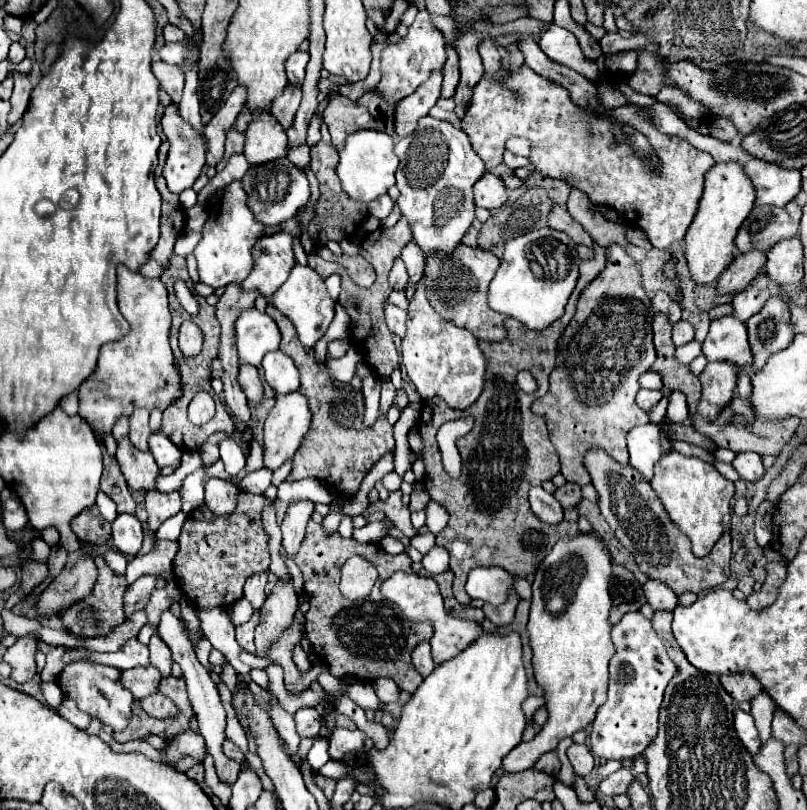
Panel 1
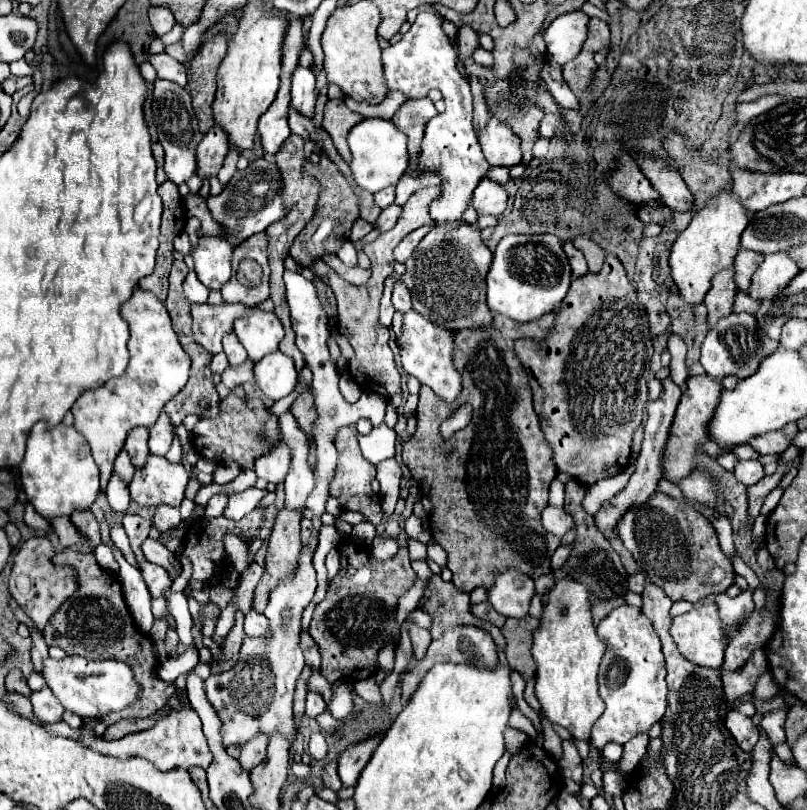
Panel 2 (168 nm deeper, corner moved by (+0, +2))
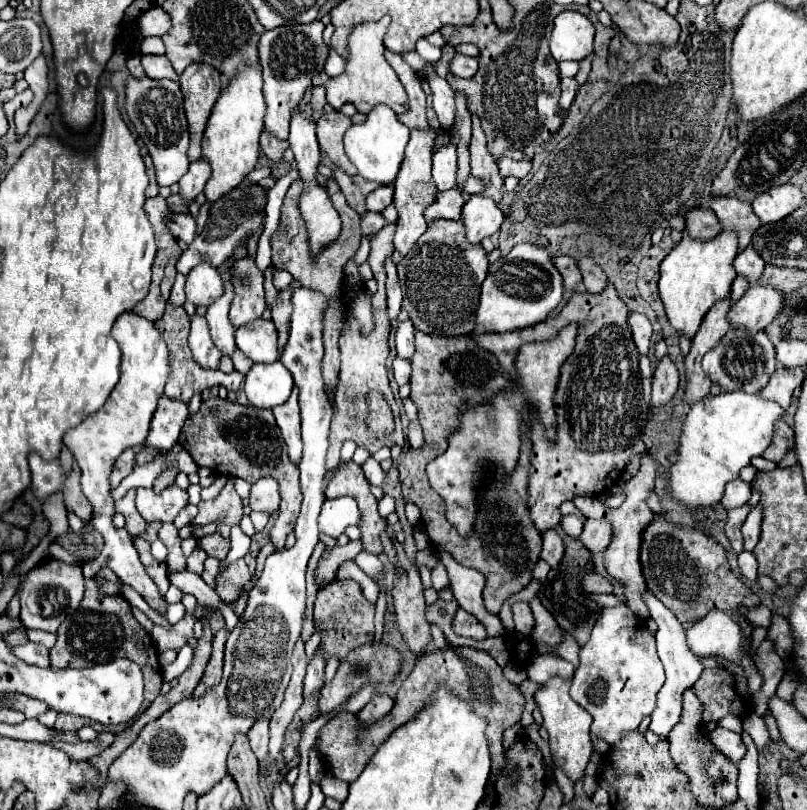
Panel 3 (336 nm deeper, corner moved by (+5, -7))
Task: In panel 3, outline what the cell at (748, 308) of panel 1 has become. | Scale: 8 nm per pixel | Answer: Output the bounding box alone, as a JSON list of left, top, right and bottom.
[734,246,764,284]

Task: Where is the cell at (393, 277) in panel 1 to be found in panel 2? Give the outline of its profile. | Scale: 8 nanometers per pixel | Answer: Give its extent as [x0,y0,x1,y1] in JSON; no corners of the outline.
[393,279,411,315]

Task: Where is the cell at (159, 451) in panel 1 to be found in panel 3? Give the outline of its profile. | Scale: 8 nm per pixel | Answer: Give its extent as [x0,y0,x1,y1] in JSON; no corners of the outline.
[146,396,188,450]

